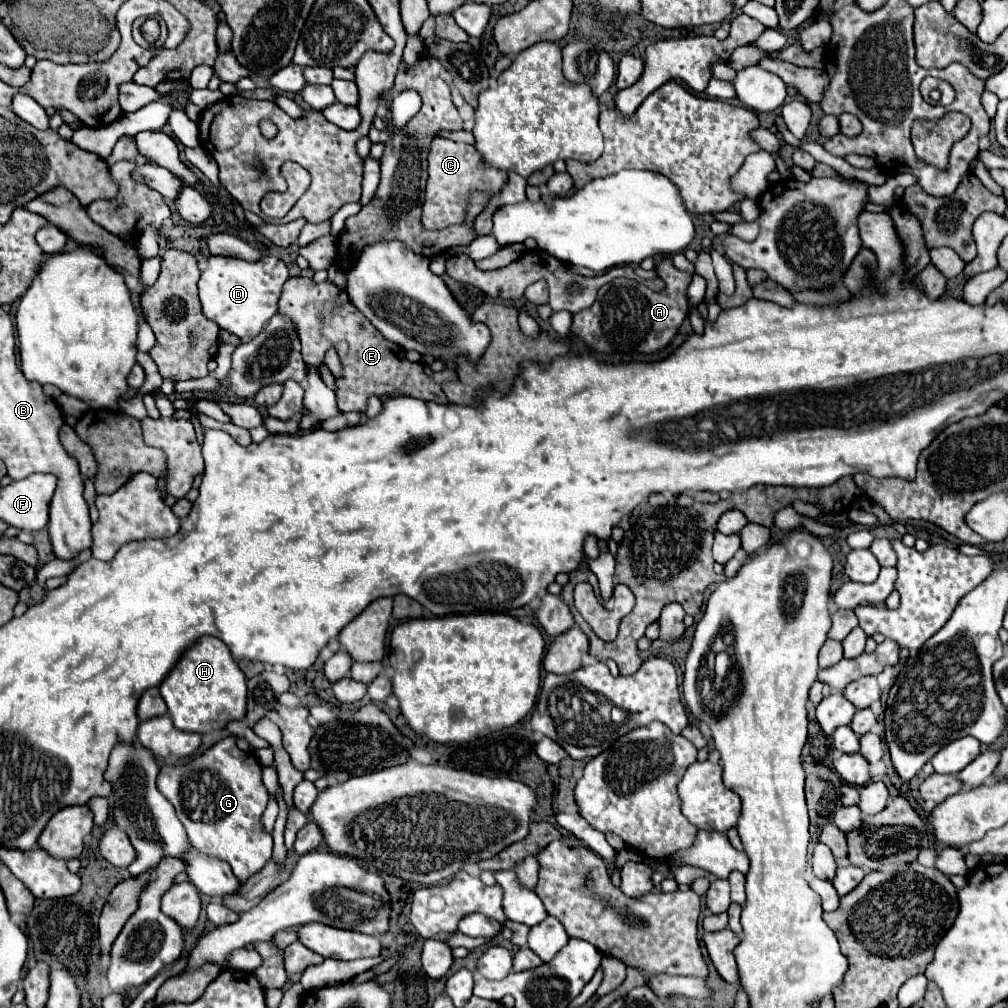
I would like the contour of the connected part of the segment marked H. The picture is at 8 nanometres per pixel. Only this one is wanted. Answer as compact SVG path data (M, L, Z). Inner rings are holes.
M205 636L201 638L201 642L197 642L197 646L193 644L181 656L173 672L165 678L165 682L161 682L159 688L151 688L143 692L137 706L137 716L141 722L145 722L149 718L163 716L169 710L175 728L183 732L207 734L215 728L225 728L229 722L223 722L223 718L241 720L245 716L245 706L247 706L245 674L239 670L225 642L213 636Z

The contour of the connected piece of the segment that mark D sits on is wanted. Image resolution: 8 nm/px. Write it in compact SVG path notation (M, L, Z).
M211 256L207 264L209 266L201 272L199 278L199 300L203 316L217 322L219 328L229 330L239 338L257 336L277 314L277 302L283 284L289 278L285 262L275 256L263 256L257 262L229 256Z

